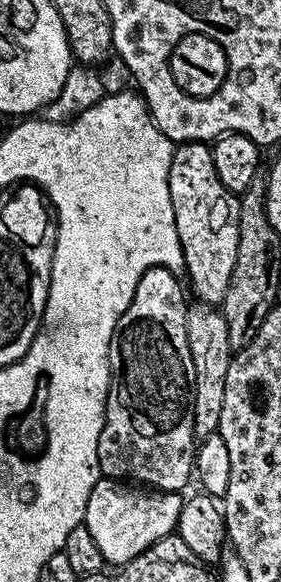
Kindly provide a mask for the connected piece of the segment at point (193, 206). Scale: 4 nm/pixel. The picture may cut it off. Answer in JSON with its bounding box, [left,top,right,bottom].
[168,142,240,307]

